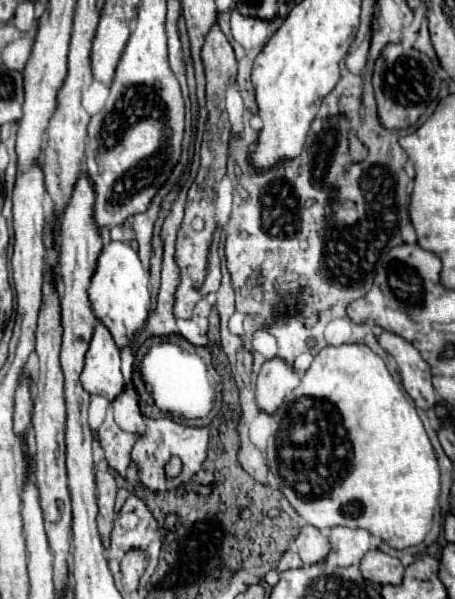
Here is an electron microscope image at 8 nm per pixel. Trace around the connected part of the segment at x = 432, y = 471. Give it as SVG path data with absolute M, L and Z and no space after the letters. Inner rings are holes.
M341 345L341 347L323 347L311 367L307 369L307 373L301 377L301 383L297 389L293 389L287 399L283 401L283 405L277 409L279 421L277 421L277 429L271 437L271 443L275 447L275 459L277 459L277 471L281 477L281 491L285 495L285 499L293 505L293 509L301 515L301 519L317 529L325 529L325 527L335 527L335 525L345 525L345 527L361 527L367 529L371 535L383 539L385 543L389 543L395 549L407 549L413 545L419 545L425 535L431 529L431 521L433 521L433 511L437 505L437 497L439 497L439 465L429 441L429 435L417 415L417 409L413 403L409 403L409 399L405 397L403 389L393 381L391 373L387 371L383 359L373 353L367 345Z

